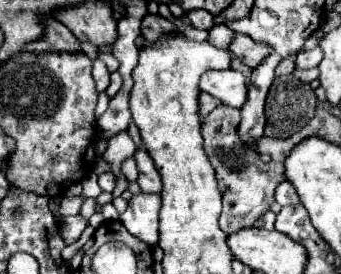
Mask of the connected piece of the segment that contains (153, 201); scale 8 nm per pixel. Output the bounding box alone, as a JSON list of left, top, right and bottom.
[121,194,159,246]

